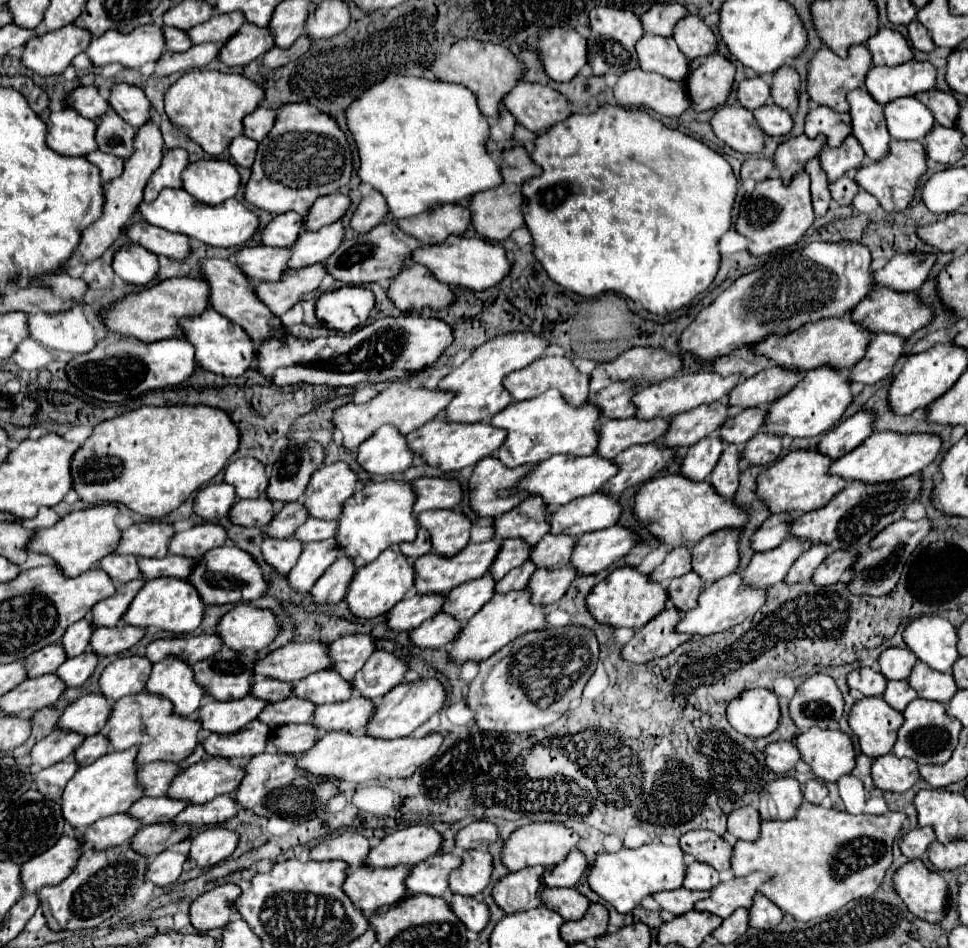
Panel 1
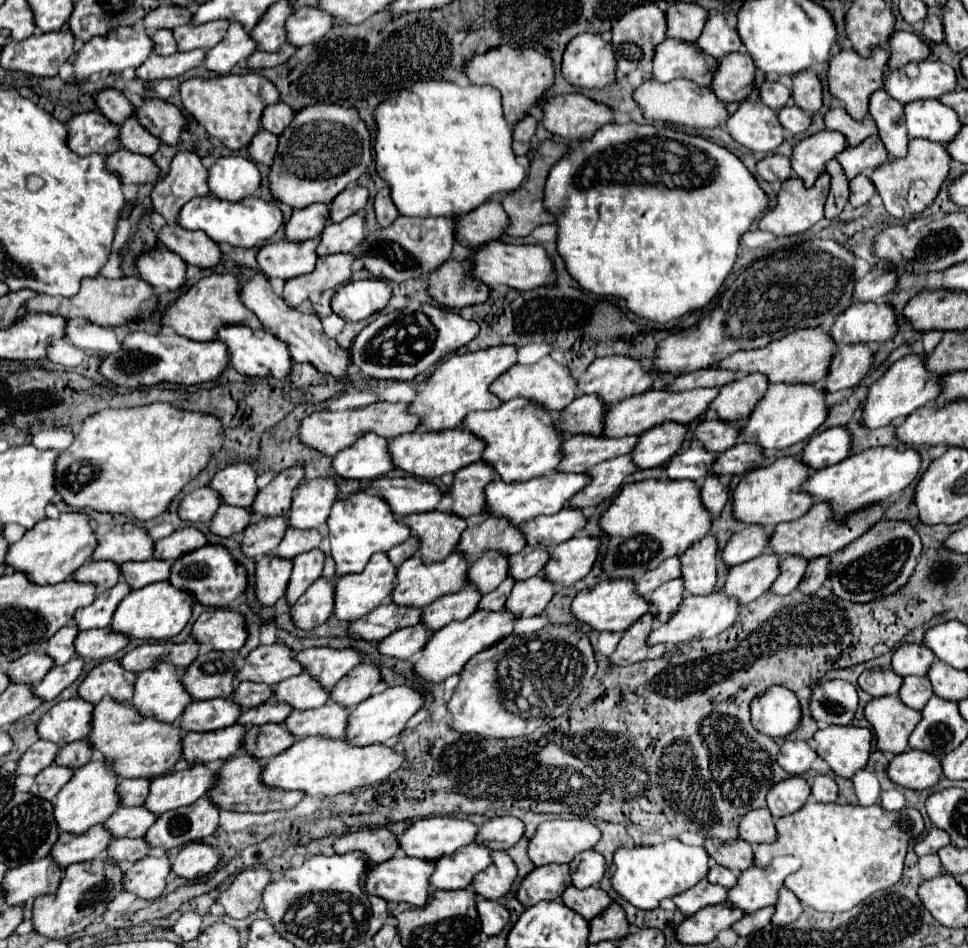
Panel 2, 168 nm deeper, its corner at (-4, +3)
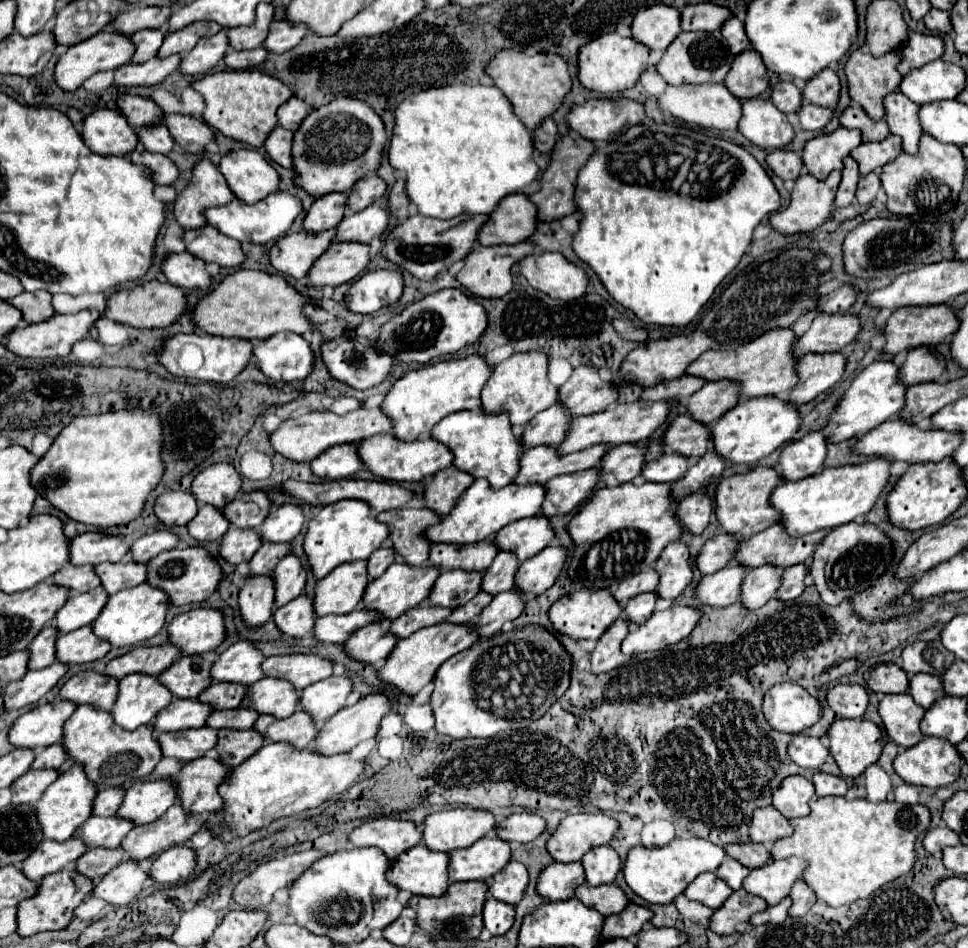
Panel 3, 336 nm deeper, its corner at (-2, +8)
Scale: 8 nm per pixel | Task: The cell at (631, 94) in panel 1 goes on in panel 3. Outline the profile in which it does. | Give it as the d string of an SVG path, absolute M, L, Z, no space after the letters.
M681 84L667 86L665 92L657 98L657 106L663 112L669 112L673 118L683 122L701 126L701 128L717 128L717 130L735 130L737 120L741 118L741 102L733 98L733 94L723 84Z

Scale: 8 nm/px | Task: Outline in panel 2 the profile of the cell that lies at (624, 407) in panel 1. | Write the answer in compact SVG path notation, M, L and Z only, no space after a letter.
M581 395L555 417L555 427L567 435L575 433L599 435L603 429L603 415L605 411L599 397Z

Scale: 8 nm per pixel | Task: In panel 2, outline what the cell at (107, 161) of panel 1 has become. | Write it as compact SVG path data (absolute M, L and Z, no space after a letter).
M119 149L117 153L107 157L107 169L111 173L119 173L125 185L145 185L155 183L159 179L161 169L155 165L151 157L131 153L129 149Z

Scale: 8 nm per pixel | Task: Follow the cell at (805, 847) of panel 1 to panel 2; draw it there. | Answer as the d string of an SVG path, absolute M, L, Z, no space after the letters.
M807 801L797 813L777 819L779 837L775 843L755 847L755 865L767 867L777 855L797 855L803 859L803 865L797 873L787 877L785 887L791 889L803 905L817 911L849 911L871 893L899 881L907 847L923 829L921 813L909 807L887 811L881 805L861 807Z

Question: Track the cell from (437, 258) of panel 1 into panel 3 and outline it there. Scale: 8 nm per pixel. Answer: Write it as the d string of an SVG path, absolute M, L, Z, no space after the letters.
M559 252L529 254L513 264L511 272L525 278L533 288L563 302L581 298L587 286L587 274L575 264L567 262Z

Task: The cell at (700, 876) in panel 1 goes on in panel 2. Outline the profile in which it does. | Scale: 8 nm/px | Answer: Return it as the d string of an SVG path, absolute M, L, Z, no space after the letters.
M713 865L707 879L709 879L709 883L719 883L719 885L723 885L725 889L735 887L735 883L737 883L737 875L735 875L731 869L721 867L721 865Z

